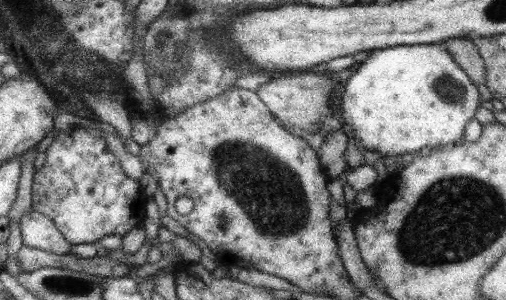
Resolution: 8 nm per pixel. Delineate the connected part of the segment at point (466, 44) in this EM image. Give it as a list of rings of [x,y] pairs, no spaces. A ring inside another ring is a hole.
[[[468,37],[448,38],[440,45],[448,49],[454,61],[468,74],[475,85],[486,84],[486,65],[472,39]]]

